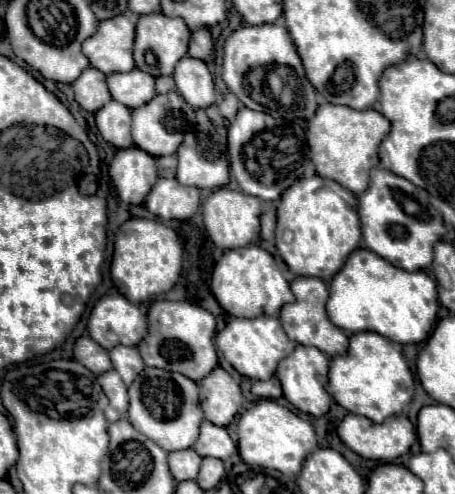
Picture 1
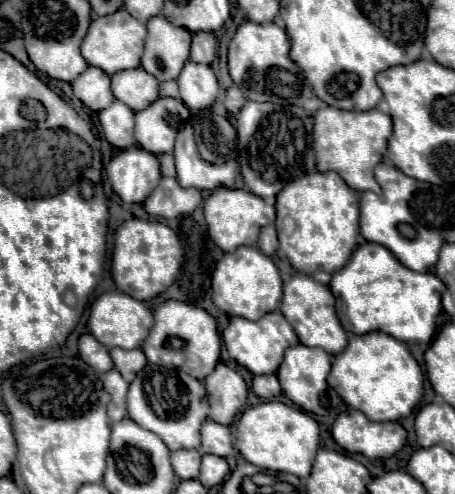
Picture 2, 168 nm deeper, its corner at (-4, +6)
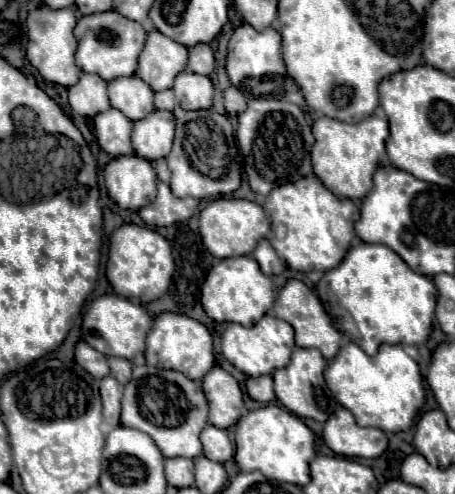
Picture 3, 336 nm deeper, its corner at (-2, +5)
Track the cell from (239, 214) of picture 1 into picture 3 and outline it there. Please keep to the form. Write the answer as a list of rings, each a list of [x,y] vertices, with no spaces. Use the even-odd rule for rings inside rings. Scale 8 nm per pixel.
[[[221,197],[211,201],[199,217],[199,235],[203,241],[203,247],[219,259],[227,257],[239,257],[239,255],[251,255],[257,241],[263,239],[271,229],[271,221],[265,215],[263,207],[245,201],[245,199],[233,199],[233,197]]]

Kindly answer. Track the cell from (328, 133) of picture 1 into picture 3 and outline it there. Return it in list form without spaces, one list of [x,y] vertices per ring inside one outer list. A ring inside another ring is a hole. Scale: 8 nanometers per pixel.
[[[319,117],[313,123],[315,143],[310,150],[315,175],[335,193],[339,199],[359,201],[373,189],[373,173],[379,167],[379,153],[385,153],[385,139],[389,137],[389,125],[385,119],[367,117],[361,123],[343,123],[329,117]]]

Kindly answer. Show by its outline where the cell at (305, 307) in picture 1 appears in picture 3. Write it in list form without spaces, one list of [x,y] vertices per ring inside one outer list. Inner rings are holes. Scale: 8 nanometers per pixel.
[[[289,279],[287,285],[279,291],[273,309],[275,309],[275,317],[287,321],[295,329],[295,345],[297,347],[315,347],[323,353],[325,359],[335,357],[335,353],[339,351],[339,345],[341,345],[341,333],[331,325],[331,319],[325,313],[321,301],[305,283],[297,281],[297,279]]]

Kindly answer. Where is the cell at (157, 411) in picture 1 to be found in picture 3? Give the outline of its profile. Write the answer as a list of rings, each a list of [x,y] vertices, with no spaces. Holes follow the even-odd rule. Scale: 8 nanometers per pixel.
[[[135,365],[133,379],[125,385],[121,401],[121,423],[131,429],[147,433],[163,457],[191,457],[201,455],[199,433],[207,425],[207,399],[203,389],[177,371],[157,369],[151,365]]]

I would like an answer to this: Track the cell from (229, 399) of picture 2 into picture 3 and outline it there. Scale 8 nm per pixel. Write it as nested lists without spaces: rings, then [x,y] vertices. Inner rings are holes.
[[[215,365],[203,377],[202,389],[209,401],[209,423],[219,429],[229,429],[243,409],[243,393],[237,379]]]

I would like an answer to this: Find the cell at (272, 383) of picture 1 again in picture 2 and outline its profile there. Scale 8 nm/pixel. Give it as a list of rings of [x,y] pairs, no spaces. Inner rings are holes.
[[[267,374],[267,376],[255,376],[253,378],[253,384],[251,384],[253,392],[259,396],[259,398],[277,398],[281,394],[281,384],[277,380],[275,374]]]

